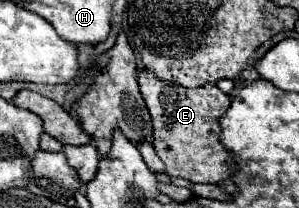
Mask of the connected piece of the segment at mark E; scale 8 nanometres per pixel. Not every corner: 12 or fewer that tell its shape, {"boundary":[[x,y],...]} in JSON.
{"boundary":[[145,69],[139,87],[165,173],[221,183],[233,163],[219,141],[231,97],[185,89]]}

